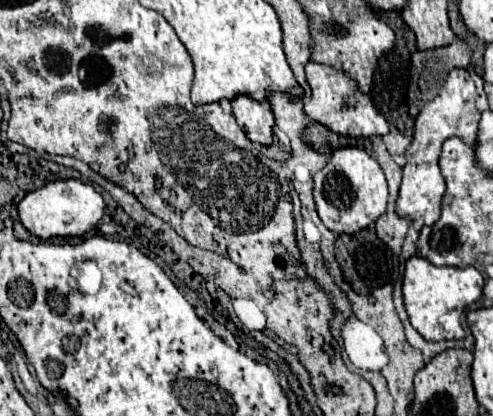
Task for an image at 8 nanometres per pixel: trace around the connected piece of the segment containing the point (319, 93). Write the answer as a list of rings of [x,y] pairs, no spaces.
[[[308,62],[306,64],[306,80],[312,88],[312,98],[310,98],[308,104],[304,104],[304,112],[314,122],[324,124],[326,128],[330,128],[336,134],[354,138],[384,136],[384,134],[390,132],[386,118],[376,107],[369,94],[360,92],[360,100],[358,100],[356,110],[340,110],[340,106],[344,106],[344,92],[342,90],[348,90],[348,74],[340,74],[340,70],[334,68],[334,66]]]

